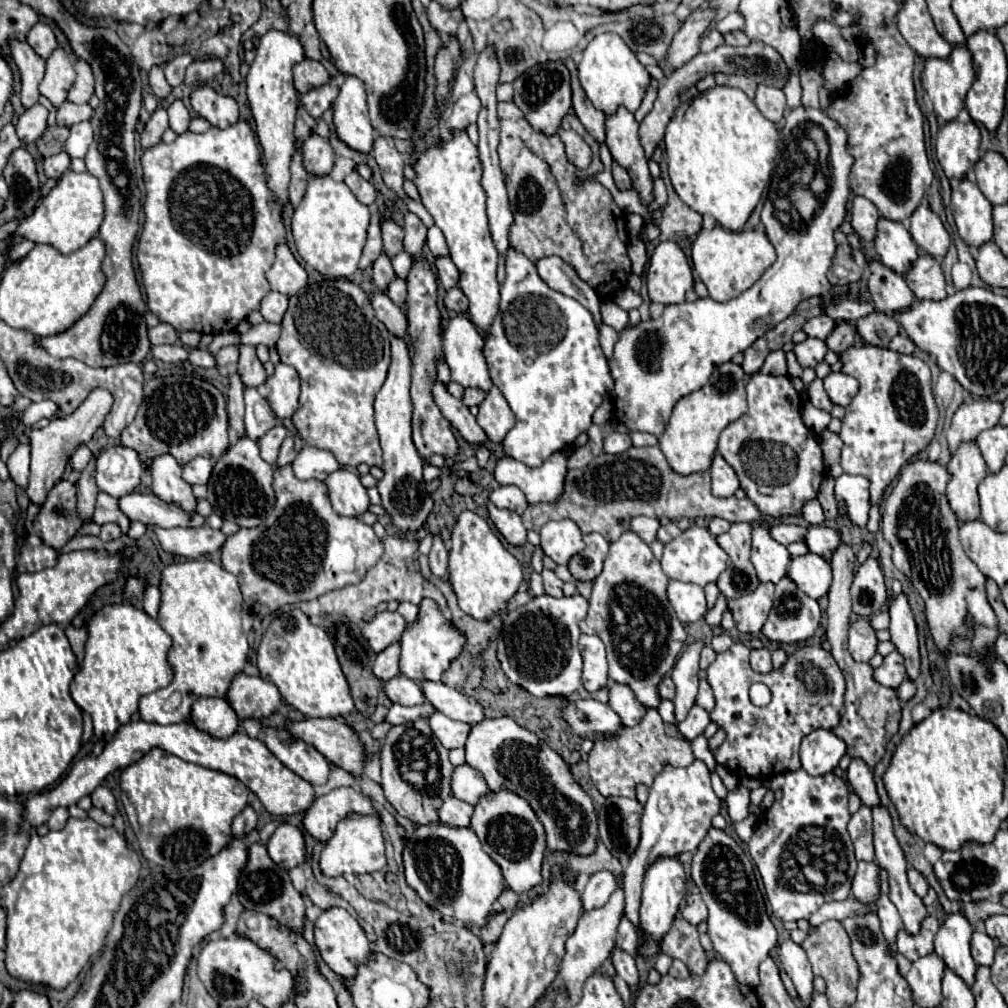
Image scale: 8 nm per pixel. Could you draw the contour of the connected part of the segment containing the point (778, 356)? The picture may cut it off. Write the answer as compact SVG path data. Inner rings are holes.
M775 350L775 352L771 352L767 358L765 358L765 362L763 362L763 366L761 366L761 372L763 374L787 374L787 362L785 362L785 352L783 350Z

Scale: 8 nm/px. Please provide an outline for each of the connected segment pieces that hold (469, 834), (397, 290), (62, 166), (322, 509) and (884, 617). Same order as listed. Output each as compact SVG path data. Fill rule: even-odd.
M443 822L417 826L415 834L405 842L403 864L407 884L419 898L443 916L453 916L467 928L483 928L491 920L493 904L505 890L501 868L487 856L471 828L451 828Z
M395 278L395 282L391 284L387 296L389 296L389 298L391 298L399 308L407 310L407 286L403 284L401 278Z
M59 152L55 156L45 158L45 174L47 178L61 178L69 170L71 158L65 152Z
M287 466L287 468L277 468L275 474L273 474L273 478L275 478L275 480L273 480L273 490L275 490L277 502L275 502L275 508L273 508L271 516L269 516L267 520L263 520L263 522L261 522L259 526L255 526L255 528L241 528L241 530L235 532L233 536L229 536L227 542L225 542L223 548L221 548L223 568L225 568L227 572L231 572L231 574L237 576L245 604L247 604L259 618L265 618L265 616L273 614L275 610L279 610L279 608L285 606L285 604L297 604L297 602L303 602L303 600L315 600L315 598L319 598L321 594L331 592L331 590L335 590L335 588L343 588L343 586L347 586L347 584L357 584L357 582L367 574L367 570L379 562L379 556L383 554L383 544L381 544L381 540L375 536L375 532L373 532L371 526L359 522L357 518L339 516L339 514L331 508L331 502L327 500L327 486L325 486L323 482L319 482L319 480L299 480L299 478L295 478L295 474L291 472L291 466Z
M883 606L877 614L871 616L871 626L873 626L873 630L889 628L889 610L887 610L887 606Z

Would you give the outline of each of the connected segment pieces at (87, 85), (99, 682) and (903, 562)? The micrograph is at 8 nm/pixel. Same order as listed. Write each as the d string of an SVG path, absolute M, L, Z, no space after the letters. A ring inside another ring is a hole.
M77 60L77 62L75 62L75 72L77 72L77 80L75 80L75 84L71 86L67 98L69 98L69 102L73 102L73 104L87 104L89 98L93 96L93 86L95 86L93 72L91 72L89 64L83 62L83 60Z
M109 604L93 614L87 622L89 640L85 644L85 658L81 672L71 682L71 696L75 704L93 720L95 736L109 740L119 726L127 724L139 710L139 698L151 694L173 680L173 666L169 664L171 636L143 610L131 604Z
M915 460L907 464L899 476L897 486L893 488L891 496L885 502L883 508L883 534L885 540L893 548L893 562L895 566L911 580L915 590L925 600L927 608L927 622L931 628L931 634L935 638L935 644L941 650L955 650L955 652L967 652L967 654L985 654L993 650L997 630L995 614L987 602L985 596L985 576L983 572L973 564L973 560L965 554L959 536L957 536L957 516L949 506L945 488L951 480L951 474L947 466L933 462L933 460ZM951 634L959 634L961 640L957 644L951 644Z

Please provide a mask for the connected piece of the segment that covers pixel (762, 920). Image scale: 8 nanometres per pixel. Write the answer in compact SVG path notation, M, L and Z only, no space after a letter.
M709 828L693 856L691 876L709 908L709 938L715 952L731 966L741 984L755 988L759 984L757 968L775 948L777 930L767 916L763 896L755 882L751 858L729 834L719 828Z

